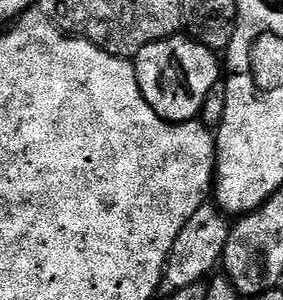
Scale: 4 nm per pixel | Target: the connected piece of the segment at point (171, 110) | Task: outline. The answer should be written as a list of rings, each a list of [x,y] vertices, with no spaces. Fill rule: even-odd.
[[[186,36],[149,44],[141,48],[133,61],[141,96],[145,96],[149,108],[153,108],[153,112],[157,112],[157,116],[167,122],[196,121],[205,104],[205,96],[209,96],[213,84],[221,81],[220,55]]]

